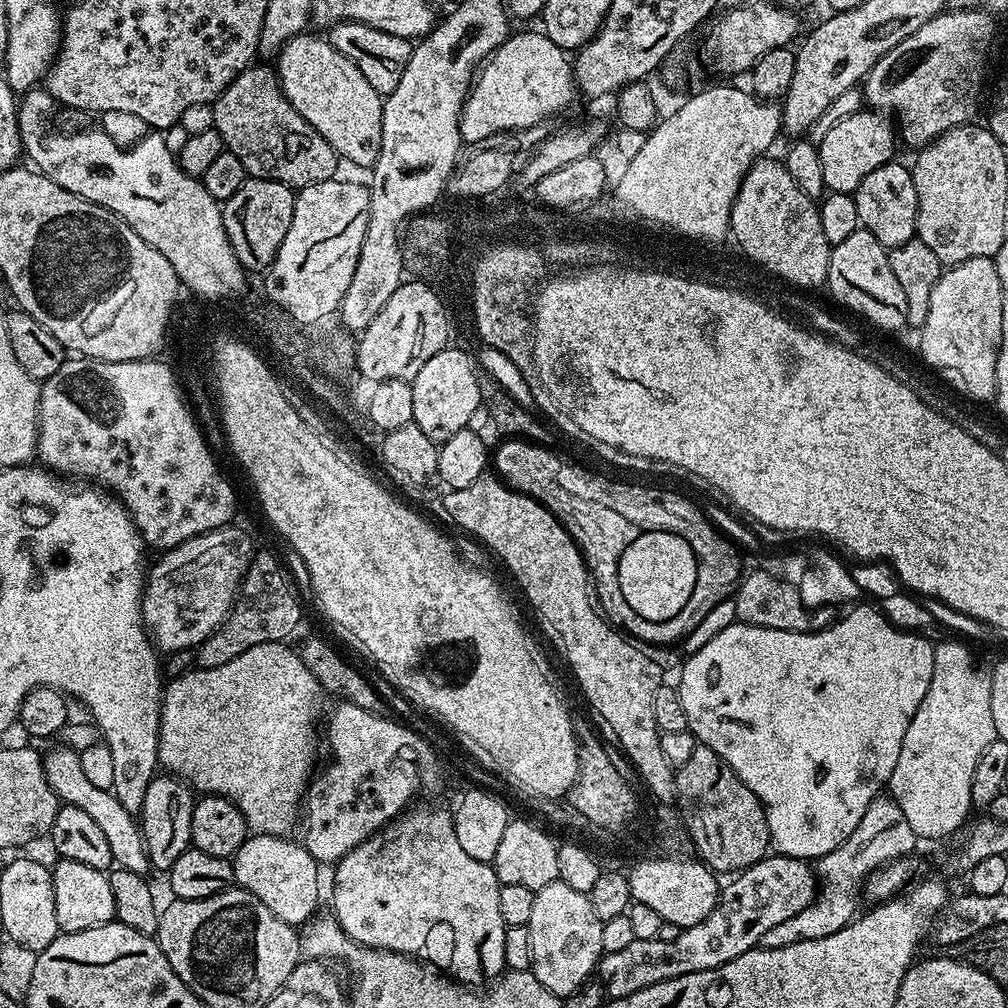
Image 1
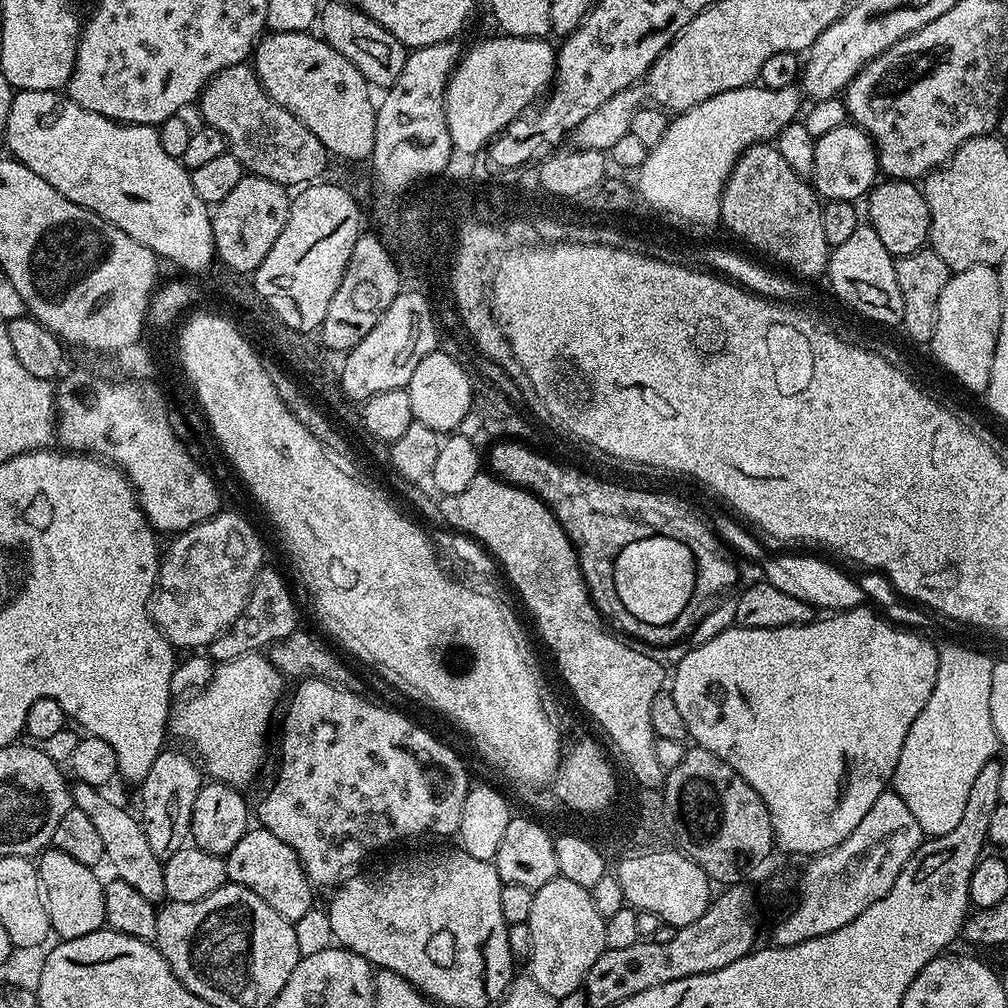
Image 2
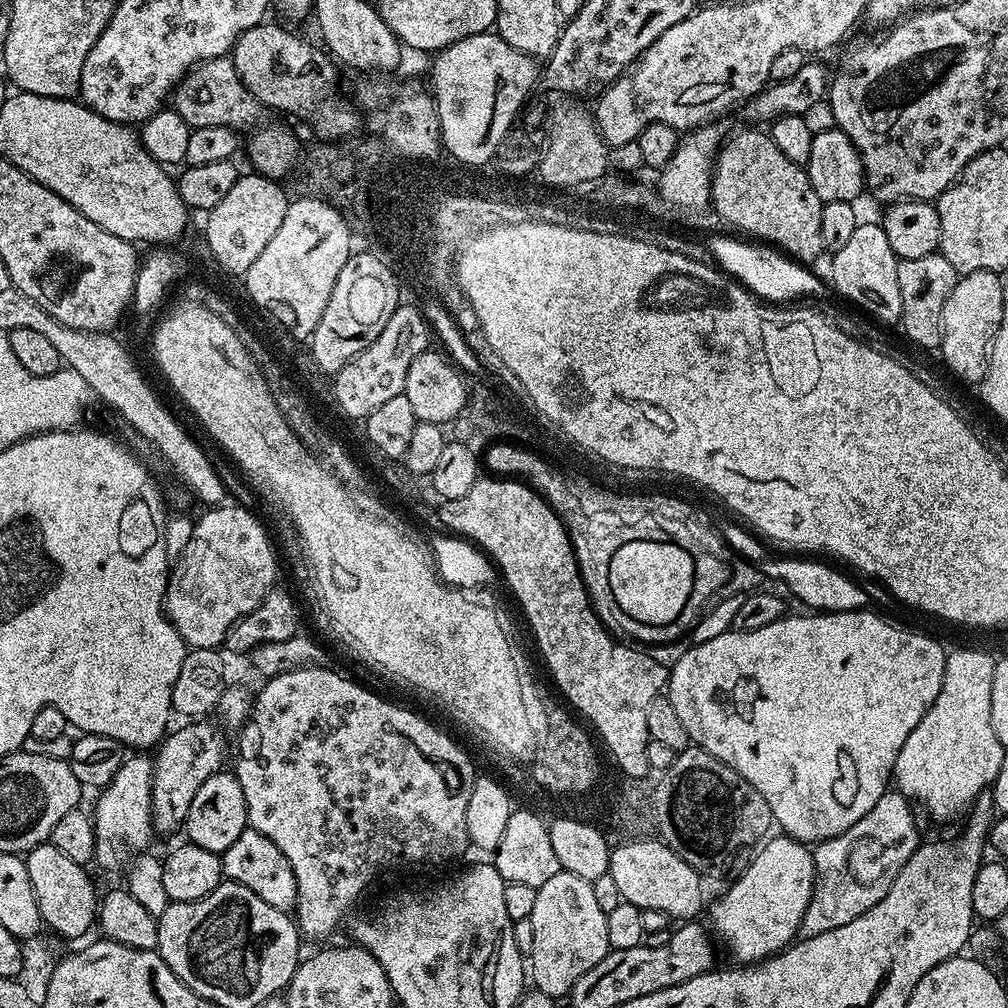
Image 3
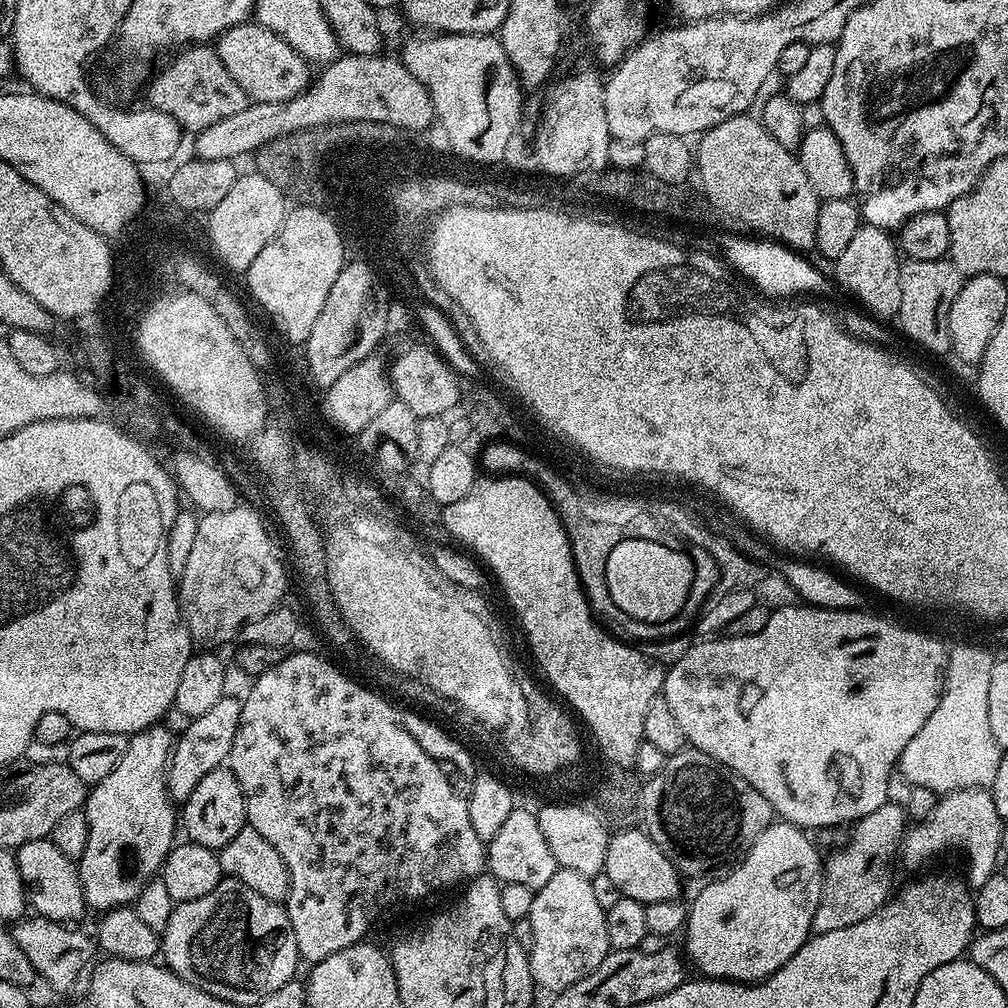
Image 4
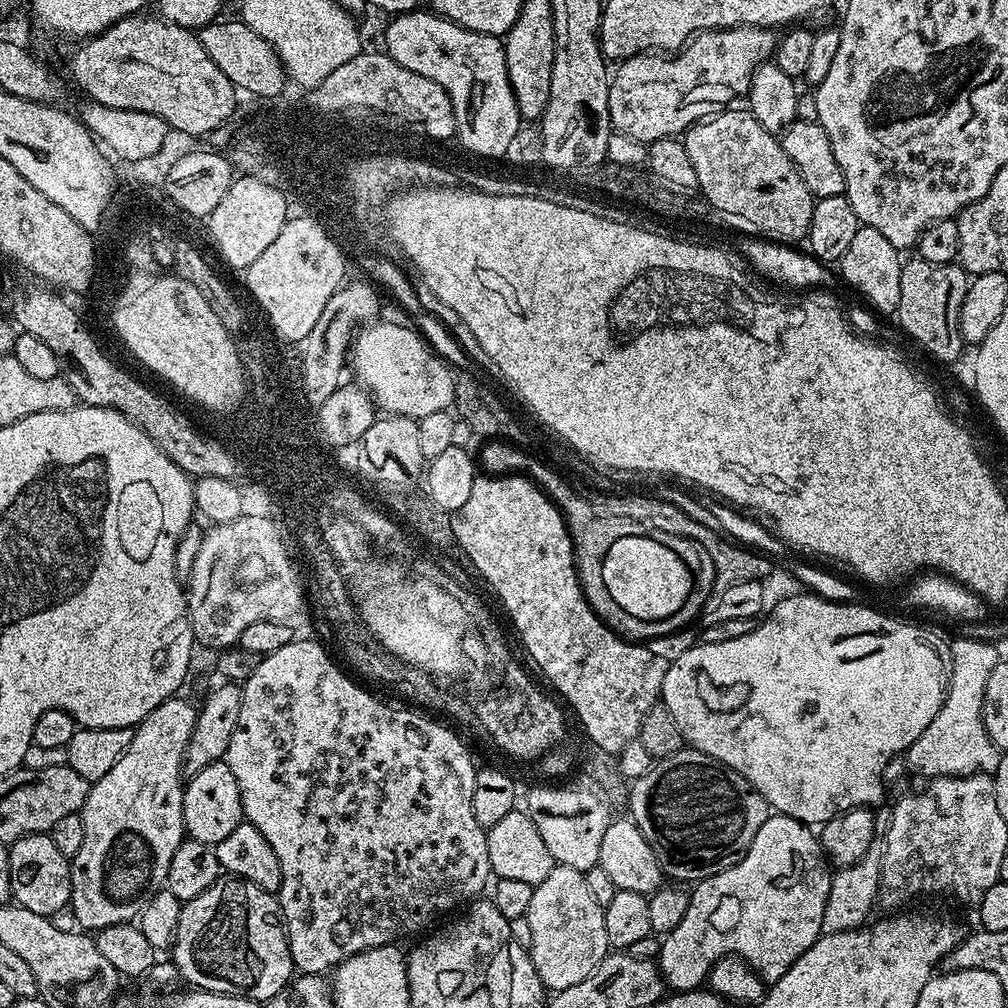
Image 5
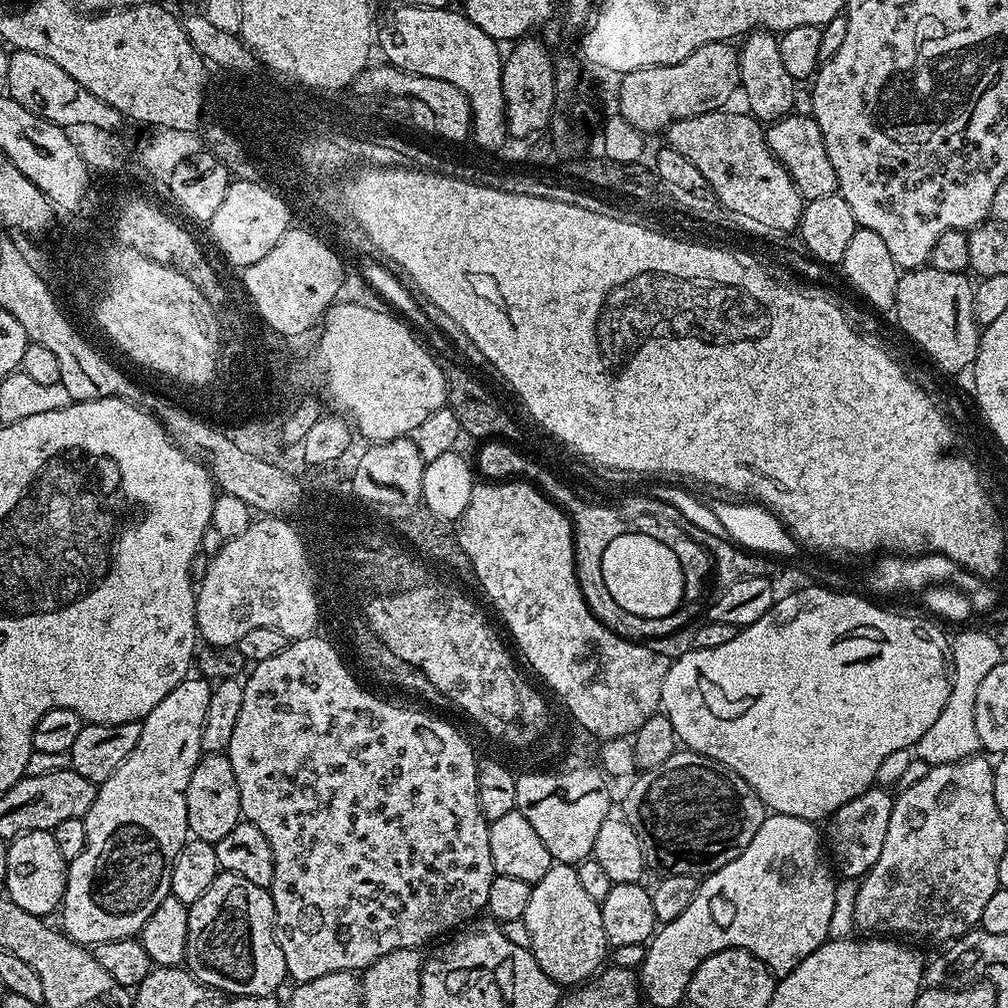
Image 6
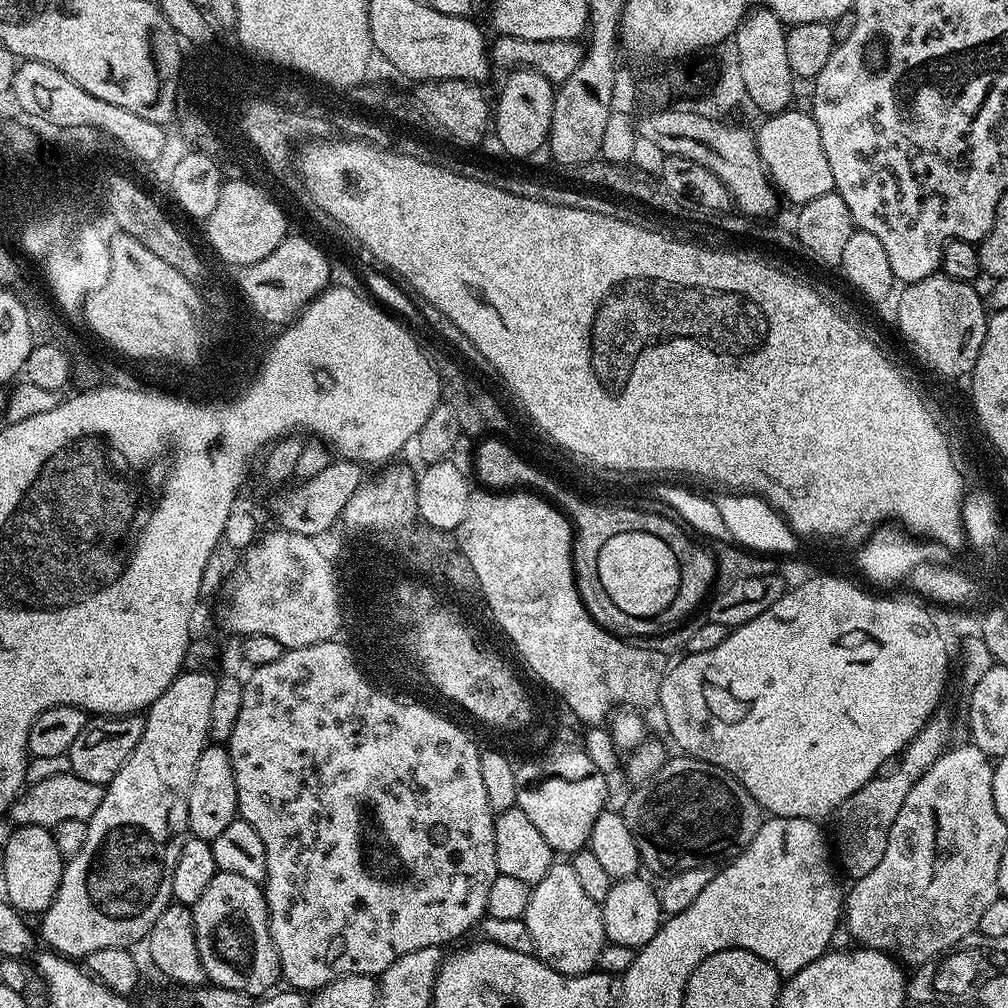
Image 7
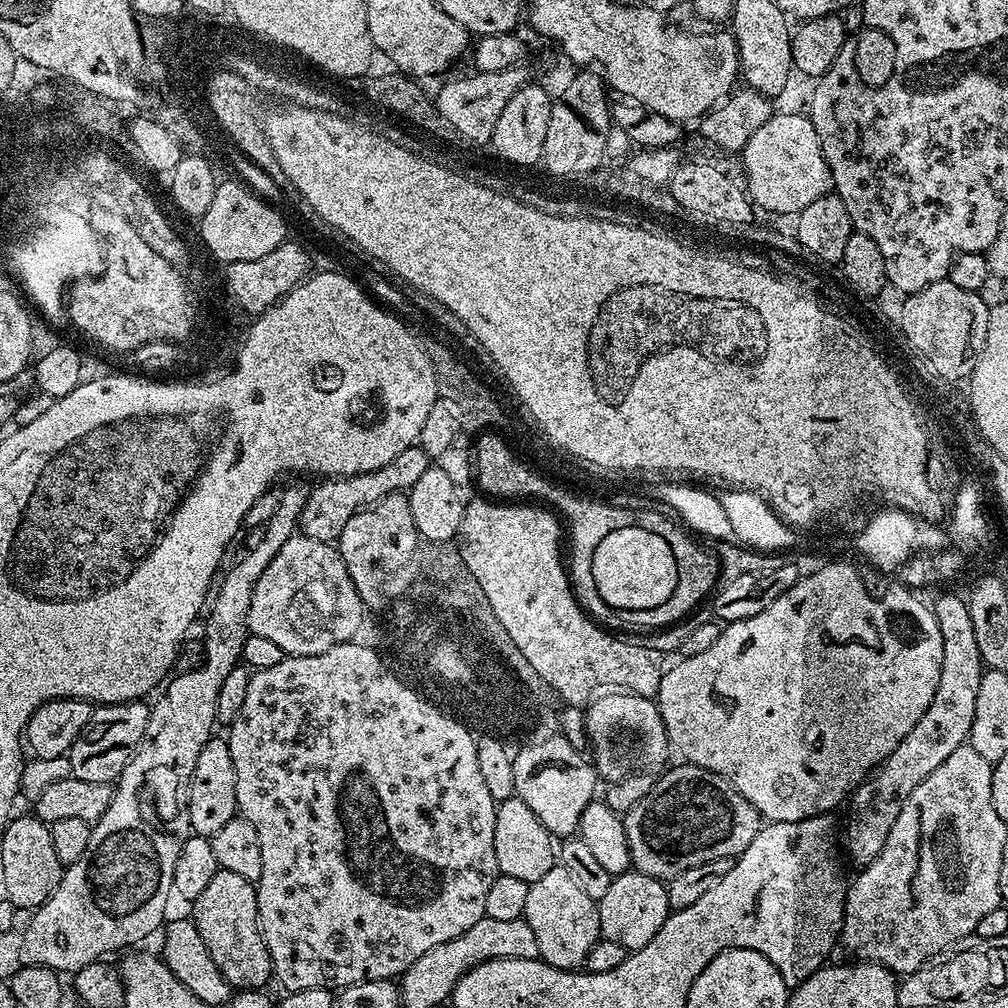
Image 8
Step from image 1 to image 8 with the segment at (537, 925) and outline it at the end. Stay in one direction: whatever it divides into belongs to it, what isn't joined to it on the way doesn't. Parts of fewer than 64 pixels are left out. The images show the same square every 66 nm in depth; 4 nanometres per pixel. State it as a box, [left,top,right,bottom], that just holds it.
[522,866,602,969]

